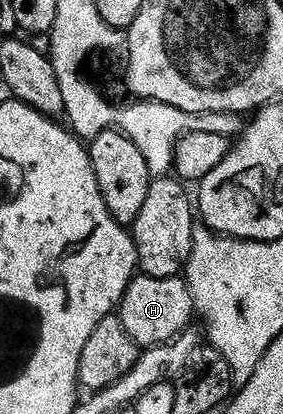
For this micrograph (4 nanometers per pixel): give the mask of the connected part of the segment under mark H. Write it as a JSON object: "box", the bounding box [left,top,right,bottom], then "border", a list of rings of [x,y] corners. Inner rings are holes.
{"box":[116,274,196,349],"border":[[[139,274],[128,285],[116,314],[128,337],[145,349],[172,342],[191,326],[190,318],[195,318],[196,312],[185,278],[157,279]]]}

